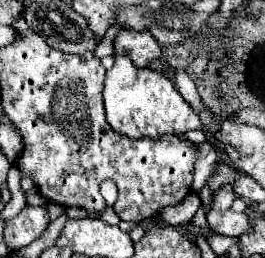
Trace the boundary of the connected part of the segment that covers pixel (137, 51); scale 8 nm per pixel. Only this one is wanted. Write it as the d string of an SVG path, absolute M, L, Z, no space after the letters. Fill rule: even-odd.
M123 29L115 37L115 47L117 47L115 55L127 55L141 69L149 65L153 59L161 57L161 47L147 29L143 31Z

